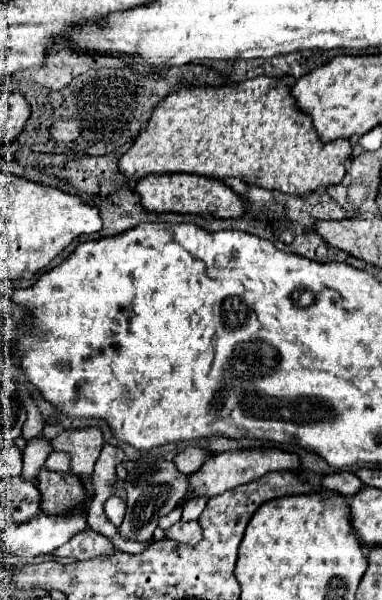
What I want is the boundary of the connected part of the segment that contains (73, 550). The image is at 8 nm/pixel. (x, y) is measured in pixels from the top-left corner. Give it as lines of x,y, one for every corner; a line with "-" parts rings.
84,529
78,535
74,535
68,543
64,543
60,549
56,549
52,556
55,558
72,556
77,561
88,561
88,559
112,557
116,551
118,549
112,545
108,537
92,529

